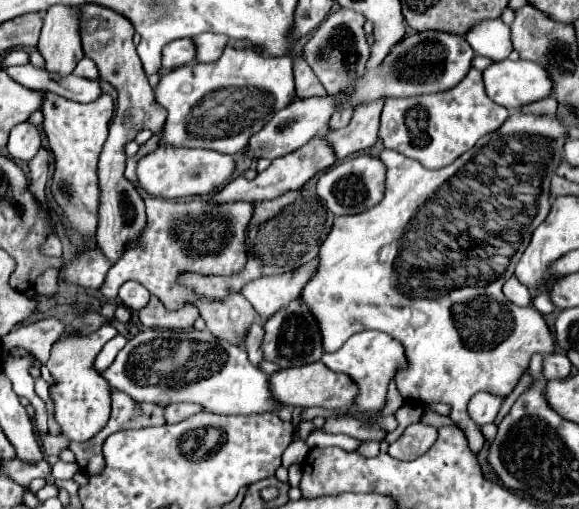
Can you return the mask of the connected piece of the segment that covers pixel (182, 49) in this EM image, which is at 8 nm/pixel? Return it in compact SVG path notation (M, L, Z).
M192 39L172 41L162 51L162 67L168 69L168 71L174 69L174 67L188 65L192 61L194 61L194 43L192 43Z

